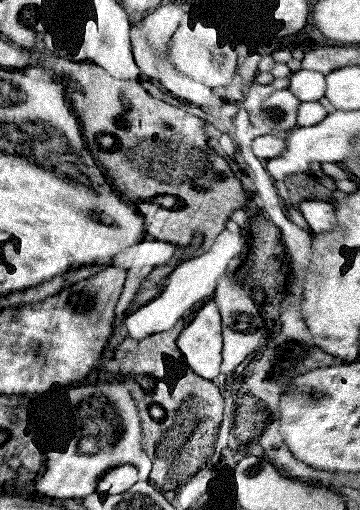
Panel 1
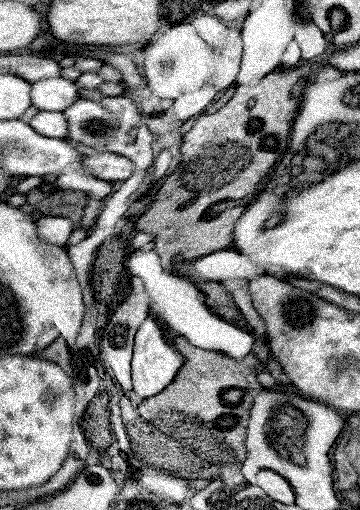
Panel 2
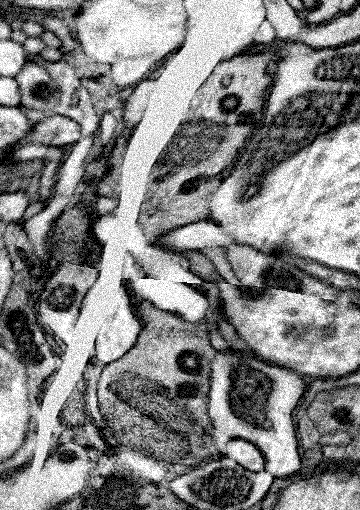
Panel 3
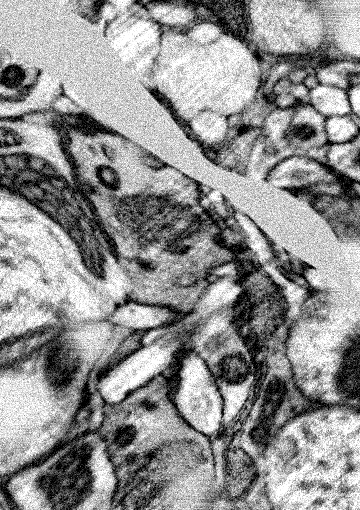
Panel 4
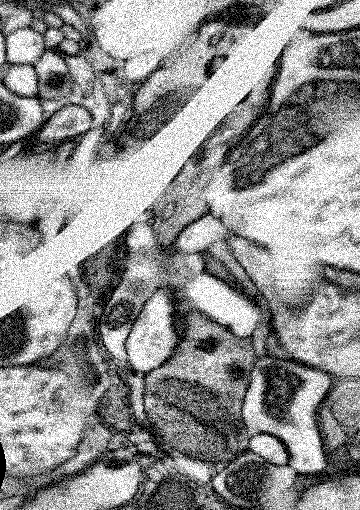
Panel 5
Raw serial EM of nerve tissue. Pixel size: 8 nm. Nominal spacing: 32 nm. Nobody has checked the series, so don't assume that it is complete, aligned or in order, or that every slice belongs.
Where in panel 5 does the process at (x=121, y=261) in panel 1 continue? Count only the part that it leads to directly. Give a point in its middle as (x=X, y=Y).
(x=197, y=237)

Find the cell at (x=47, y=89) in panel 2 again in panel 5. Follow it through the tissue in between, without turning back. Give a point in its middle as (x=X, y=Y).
(x=24, y=45)

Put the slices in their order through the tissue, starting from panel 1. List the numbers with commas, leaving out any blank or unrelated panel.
1, 2, 3, 4, 5

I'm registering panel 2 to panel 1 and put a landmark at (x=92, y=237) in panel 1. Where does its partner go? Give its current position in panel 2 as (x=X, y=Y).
(x=287, y=243)

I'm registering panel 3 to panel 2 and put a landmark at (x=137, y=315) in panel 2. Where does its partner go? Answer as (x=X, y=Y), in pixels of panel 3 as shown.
(x=81, y=278)

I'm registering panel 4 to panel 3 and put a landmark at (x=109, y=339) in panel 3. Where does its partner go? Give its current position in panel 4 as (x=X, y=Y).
(x=205, y=409)

